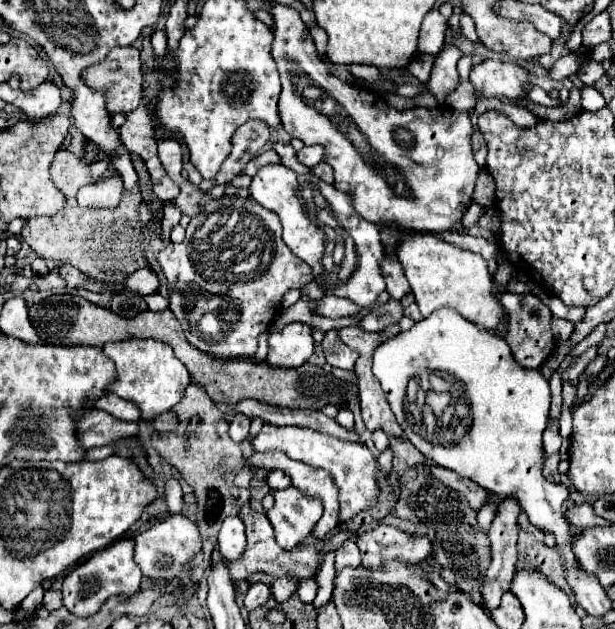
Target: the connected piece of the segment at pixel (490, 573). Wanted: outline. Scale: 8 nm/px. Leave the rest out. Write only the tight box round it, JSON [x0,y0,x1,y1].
[480,498,520,612]

